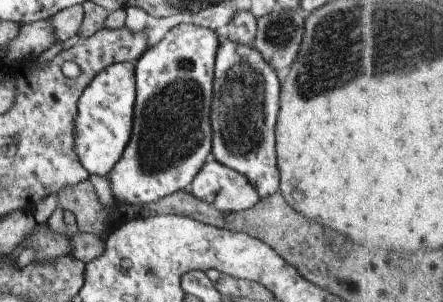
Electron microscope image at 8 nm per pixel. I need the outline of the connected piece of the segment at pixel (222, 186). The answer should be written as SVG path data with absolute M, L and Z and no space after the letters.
M211 157L204 161L187 189L193 197L222 212L246 210L260 198L243 174L221 165Z

